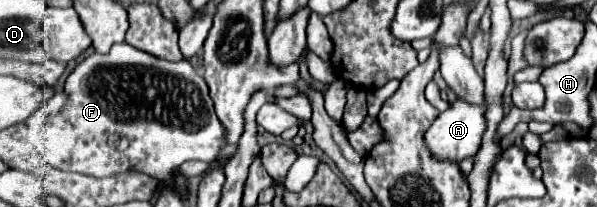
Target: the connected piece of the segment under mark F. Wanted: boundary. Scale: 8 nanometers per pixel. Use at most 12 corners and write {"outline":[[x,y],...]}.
{"outline":[[86,57],[40,155],[170,181],[224,141],[190,61]]}

